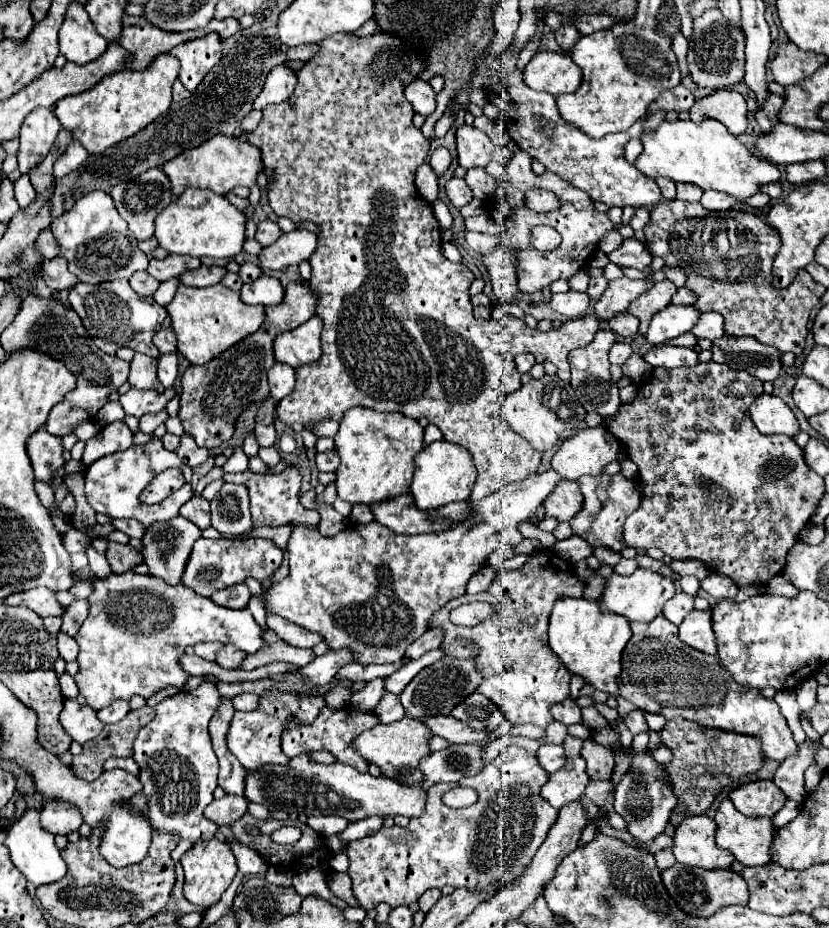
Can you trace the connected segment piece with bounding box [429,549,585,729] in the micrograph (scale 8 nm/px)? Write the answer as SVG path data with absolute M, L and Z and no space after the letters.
M543 549L533 553L521 569L501 569L485 593L463 595L461 599L451 601L489 601L495 607L491 619L475 627L457 627L449 621L447 603L437 613L433 613L429 627L443 629L443 641L439 647L445 651L445 657L469 659L469 649L457 641L459 635L469 635L469 639L479 645L479 655L473 657L475 669L483 677L477 691L491 697L503 709L505 719L509 719L513 725L535 723L545 729L553 721L549 707L569 697L571 683L571 675L563 669L563 663L553 655L547 645L549 611L553 609L553 603L561 597L581 597L583 587L585 585L575 575L571 563L561 559L553 549Z

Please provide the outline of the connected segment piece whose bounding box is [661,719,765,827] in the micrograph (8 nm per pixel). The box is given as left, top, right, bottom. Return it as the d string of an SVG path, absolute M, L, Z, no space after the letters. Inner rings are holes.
M687 719L667 721L665 729L661 731L661 745L673 753L671 763L665 765L667 783L677 797L677 805L671 813L673 827L677 827L685 817L705 815L705 811L725 787L739 781L743 775L759 771L765 761L759 737L737 735L723 729L707 729Z

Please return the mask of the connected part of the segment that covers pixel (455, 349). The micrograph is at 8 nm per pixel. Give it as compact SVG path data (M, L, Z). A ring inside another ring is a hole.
M337 33L331 35L329 39L323 39L323 43L319 45L317 55L313 55L309 61L305 61L305 65L297 71L297 87L293 97L289 97L285 103L281 105L269 105L263 109L263 119L259 123L259 127L251 133L247 133L247 141L251 141L253 145L261 147L263 153L263 163L265 167L271 167L275 171L273 175L273 183L269 183L267 195L269 195L269 205L275 211L275 215L279 217L289 217L291 221L295 221L295 225L301 225L303 221L309 221L313 225L319 227L319 247L315 251L315 255L309 259L311 267L313 267L313 277L311 277L311 287L315 287L315 293L319 295L319 303L317 303L317 315L325 321L323 325L323 335L321 335L321 357L315 363L297 367L297 385L293 389L291 395L287 395L285 399L279 401L277 405L277 417L285 423L285 425L293 425L293 423L317 423L317 421L325 421L325 419L335 419L341 421L345 411L351 407L367 407L367 409L375 409L375 411L385 411L385 413L403 413L407 417L427 417L433 425L437 425L443 433L443 439L449 443L457 443L463 445L475 459L475 467L479 471L475 487L471 491L471 499L483 499L491 493L495 493L499 487L507 485L507 483L517 483L523 481L525 477L537 473L539 461L541 461L541 453L535 451L523 437L519 437L507 423L505 419L501 419L501 401L507 393L517 391L519 389L519 381L521 375L515 367L513 357L519 353L533 353L533 355L545 355L547 361L557 365L557 375L565 381L569 381L569 361L567 355L577 349L577 347L585 347L587 343L593 341L595 333L601 329L601 321L597 319L597 315L583 315L579 319L569 319L561 325L561 329L557 331L539 331L539 329L529 329L521 319L517 317L503 317L501 321L489 319L489 321L481 321L475 319L471 309L471 295L469 295L469 285L473 283L473 273L461 265L461 263L451 263L441 255L441 227L439 221L433 217L433 209L431 203L425 201L419 191L415 189L415 171L425 163L425 157L429 153L429 141L423 137L423 133L413 127L413 107L409 107L409 101L403 95L403 89L411 83L417 81L421 71L427 69L427 57L419 53L419 49L411 49L409 45L405 45L399 37L389 35L389 33L375 33L375 35L367 35L367 37L359 37L355 33Z

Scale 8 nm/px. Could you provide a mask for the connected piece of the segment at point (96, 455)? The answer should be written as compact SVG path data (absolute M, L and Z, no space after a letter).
M113 421L109 425L105 425L97 437L87 441L87 447L83 453L83 463L91 465L109 453L125 451L129 445L133 445L133 433L127 427L127 423Z

